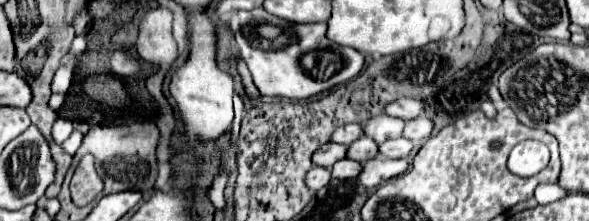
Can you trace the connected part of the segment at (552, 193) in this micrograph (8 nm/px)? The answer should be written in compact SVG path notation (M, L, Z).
M540 184L540 186L536 186L536 192L534 192L534 198L538 200L538 204L550 204L564 196L566 196L566 192L558 184Z

